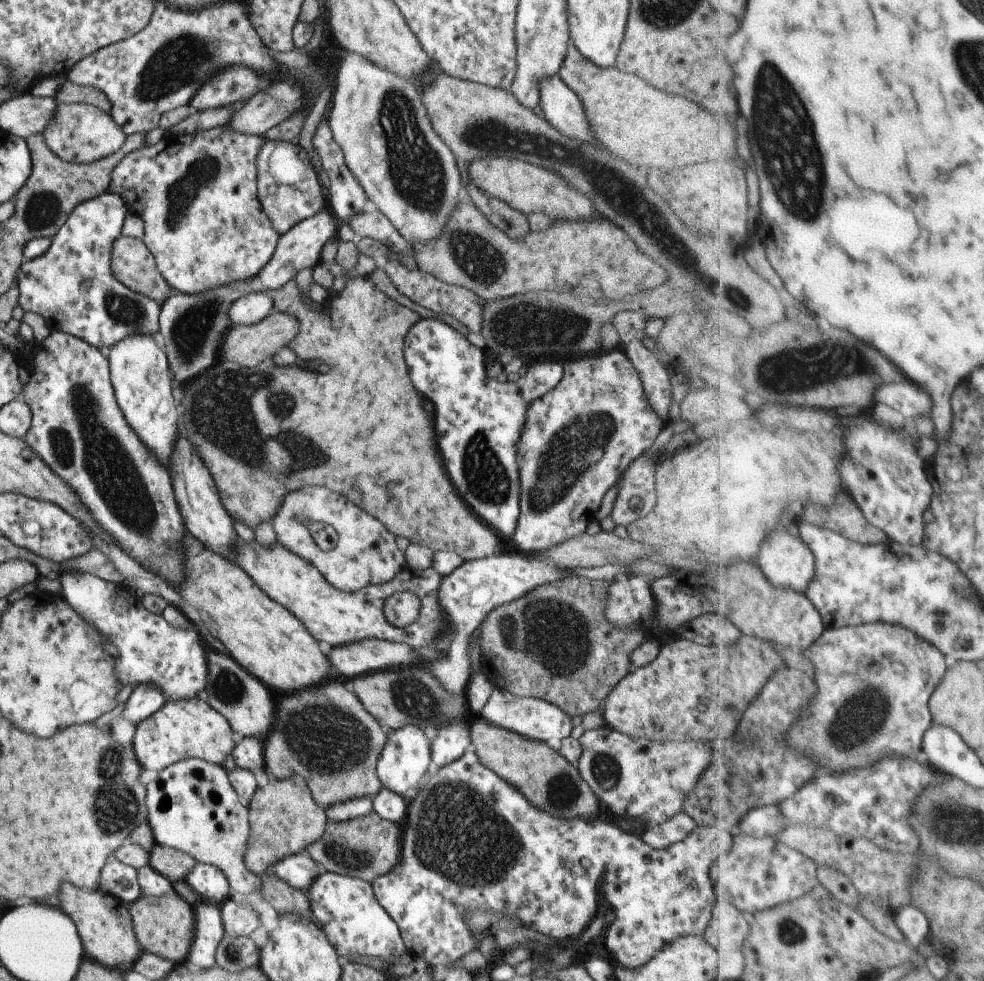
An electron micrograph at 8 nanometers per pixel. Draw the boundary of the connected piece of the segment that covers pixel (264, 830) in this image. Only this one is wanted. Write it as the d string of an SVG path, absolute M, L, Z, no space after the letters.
M292 775L287 780L270 782L264 788L258 788L253 795L249 810L250 837L247 845L247 854L245 857L246 869L255 876L262 877L266 875L270 868L273 868L284 858L299 854L309 845L322 839L327 826L327 815L325 810L312 799L310 790L306 782L300 775Z

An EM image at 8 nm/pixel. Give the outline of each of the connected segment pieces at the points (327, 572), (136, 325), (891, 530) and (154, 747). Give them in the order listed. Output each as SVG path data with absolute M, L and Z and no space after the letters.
M304 486L292 494L288 494L283 501L283 506L279 509L276 517L272 520L272 526L274 527L274 532L276 533L276 541L283 547L286 548L291 554L295 556L300 556L300 559L306 560L308 563L312 564L321 574L324 579L333 588L339 589L341 592L356 592L362 588L367 588L368 586L384 587L386 582L393 580L401 570L406 567L405 556L398 549L395 542L395 537L384 527L383 523L380 523L372 514L370 514L366 506L356 506L349 502L345 496L340 496L324 486Z
M110 192L77 205L64 222L64 226L51 238L50 248L42 256L24 260L20 265L17 272L17 285L19 305L22 310L40 314L50 332L52 330L68 332L69 335L92 344L94 348L112 347L124 336L132 336L136 332L146 332L146 334L159 332L160 304L163 303L134 292L116 280L110 268L108 255L112 252L114 240L121 235L124 219L129 211L126 204L120 200L120 196Z
M870 420L864 424L848 424L846 432L846 454L842 458L840 474L846 488L863 508L868 520L884 529L890 540L903 545L922 546L928 540L928 526L924 522L924 512L934 501L934 486L926 472L926 463L920 456L919 436L910 428L888 428L886 425L872 424Z
M199 697L191 700L165 702L158 712L142 720L135 728L129 749L146 770L160 772L183 759L198 758L205 762L222 765L234 751L237 735L230 724L210 704Z

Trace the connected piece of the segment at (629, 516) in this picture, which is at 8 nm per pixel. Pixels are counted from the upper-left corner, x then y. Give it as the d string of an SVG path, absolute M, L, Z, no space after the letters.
M670 424L666 425L660 436L656 438L656 442L646 450L641 456L638 456L630 465L625 469L625 472L619 477L618 494L616 494L616 500L614 500L614 509L612 510L612 521L617 526L627 527L636 523L640 518L644 518L656 504L657 492L655 482L655 465L652 462L652 456L654 452L666 446L672 438L673 432L669 427Z

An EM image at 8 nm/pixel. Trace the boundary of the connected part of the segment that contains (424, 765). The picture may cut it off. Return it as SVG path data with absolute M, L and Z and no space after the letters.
M416 725L387 732L387 742L377 761L377 776L381 788L394 792L402 799L411 788L418 788L419 782L426 776L431 761L430 731L422 730Z

